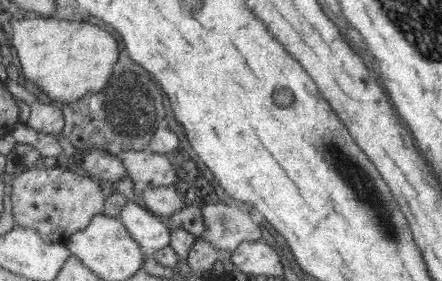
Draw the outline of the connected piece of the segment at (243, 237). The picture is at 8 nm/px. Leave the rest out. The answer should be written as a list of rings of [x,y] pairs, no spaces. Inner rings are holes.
[[[209,197],[200,210],[206,230],[200,237],[195,238],[204,239],[213,243],[217,250],[224,249],[224,251],[231,253],[241,242],[262,240],[261,227],[253,222],[249,211],[241,208],[240,202],[233,207]]]

